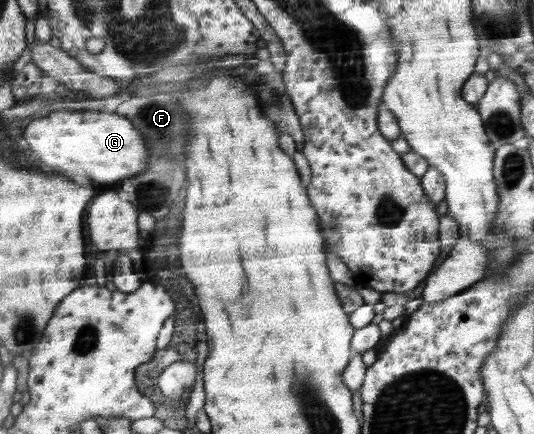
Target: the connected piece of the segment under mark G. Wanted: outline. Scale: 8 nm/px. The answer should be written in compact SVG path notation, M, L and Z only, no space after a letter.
M62 110L49 116L34 116L26 131L26 140L32 153L42 157L48 167L58 171L78 171L84 169L86 175L100 183L114 183L122 177L132 177L142 173L150 162L142 134L129 118L117 113L93 110Z

